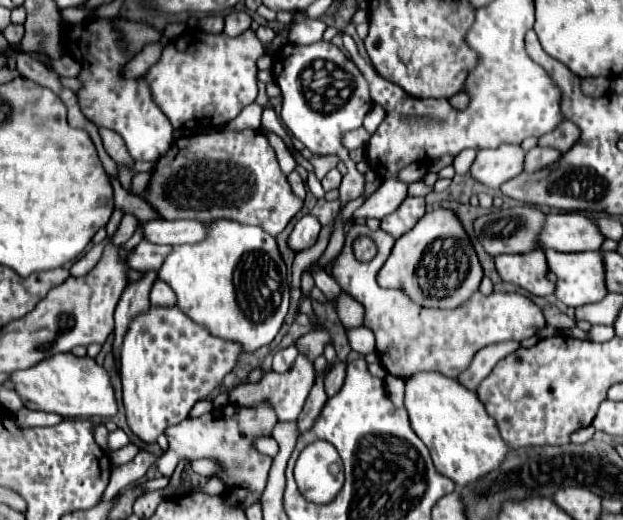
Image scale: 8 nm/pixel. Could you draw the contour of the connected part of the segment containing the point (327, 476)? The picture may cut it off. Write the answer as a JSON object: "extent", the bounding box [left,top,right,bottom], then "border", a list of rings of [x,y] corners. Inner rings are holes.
{"extent":[294,440,343,504],"border":[[[318,440],[300,453],[294,478],[309,502],[329,504],[343,488],[343,462],[329,442]]]}

